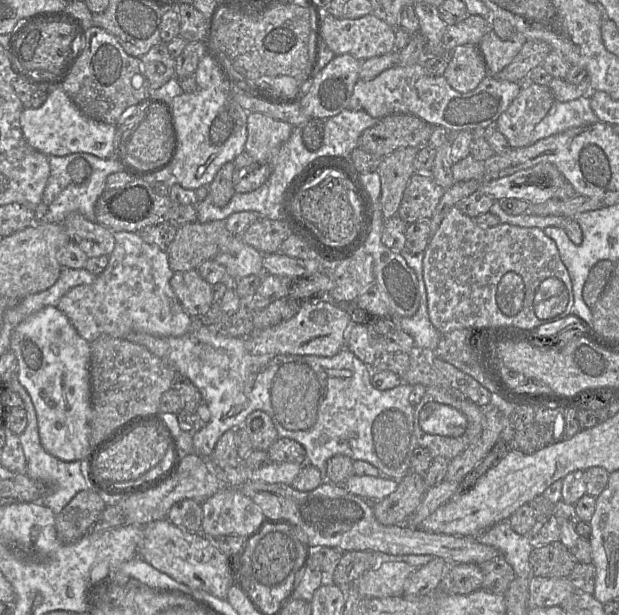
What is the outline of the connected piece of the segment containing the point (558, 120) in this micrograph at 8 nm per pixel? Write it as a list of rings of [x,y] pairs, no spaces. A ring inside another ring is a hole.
[[[582,96],[567,102],[555,101],[547,115],[533,130],[529,145],[568,129],[590,125],[598,121],[587,97]]]

